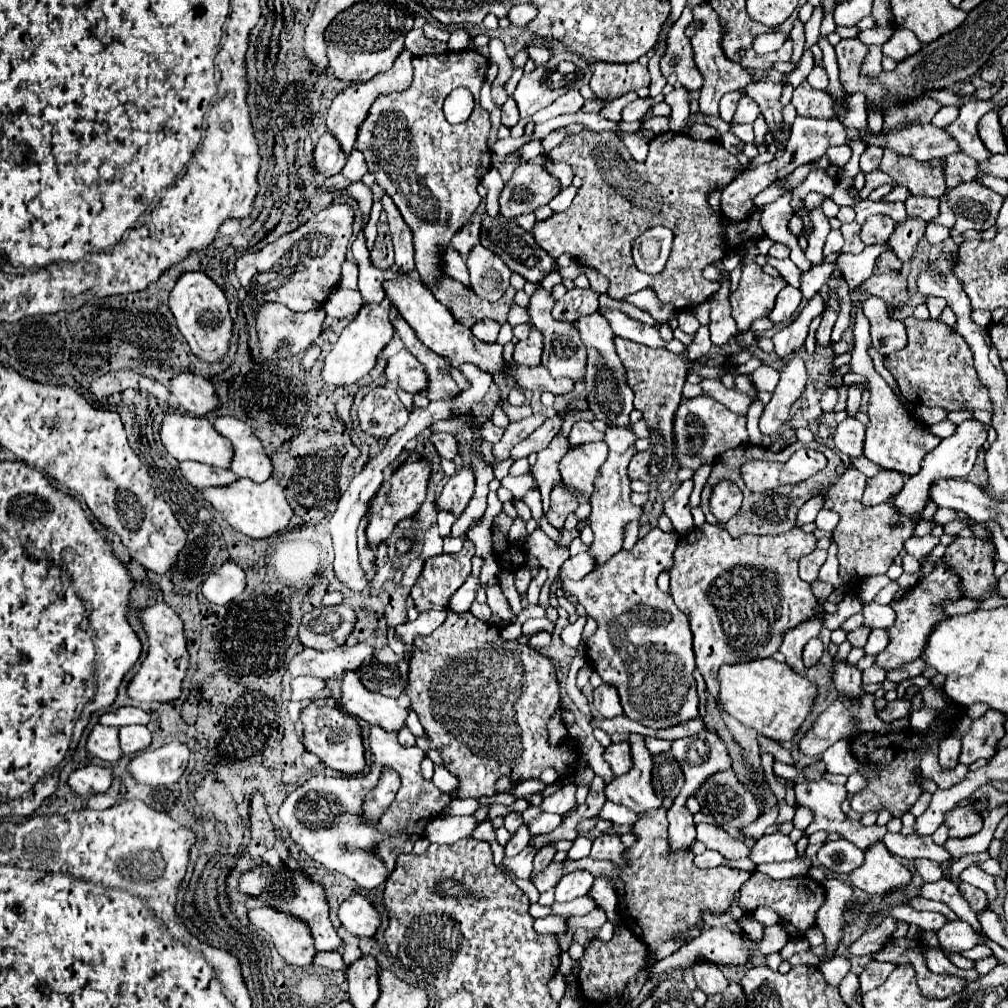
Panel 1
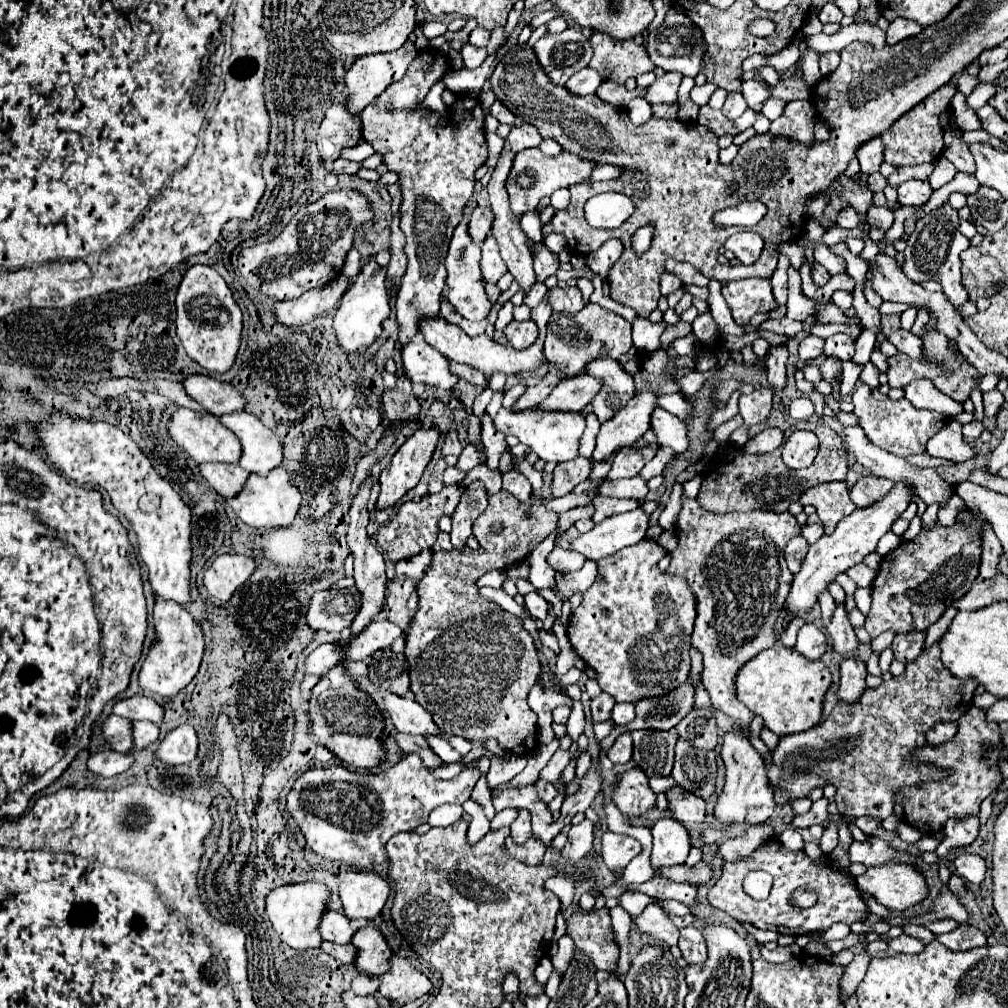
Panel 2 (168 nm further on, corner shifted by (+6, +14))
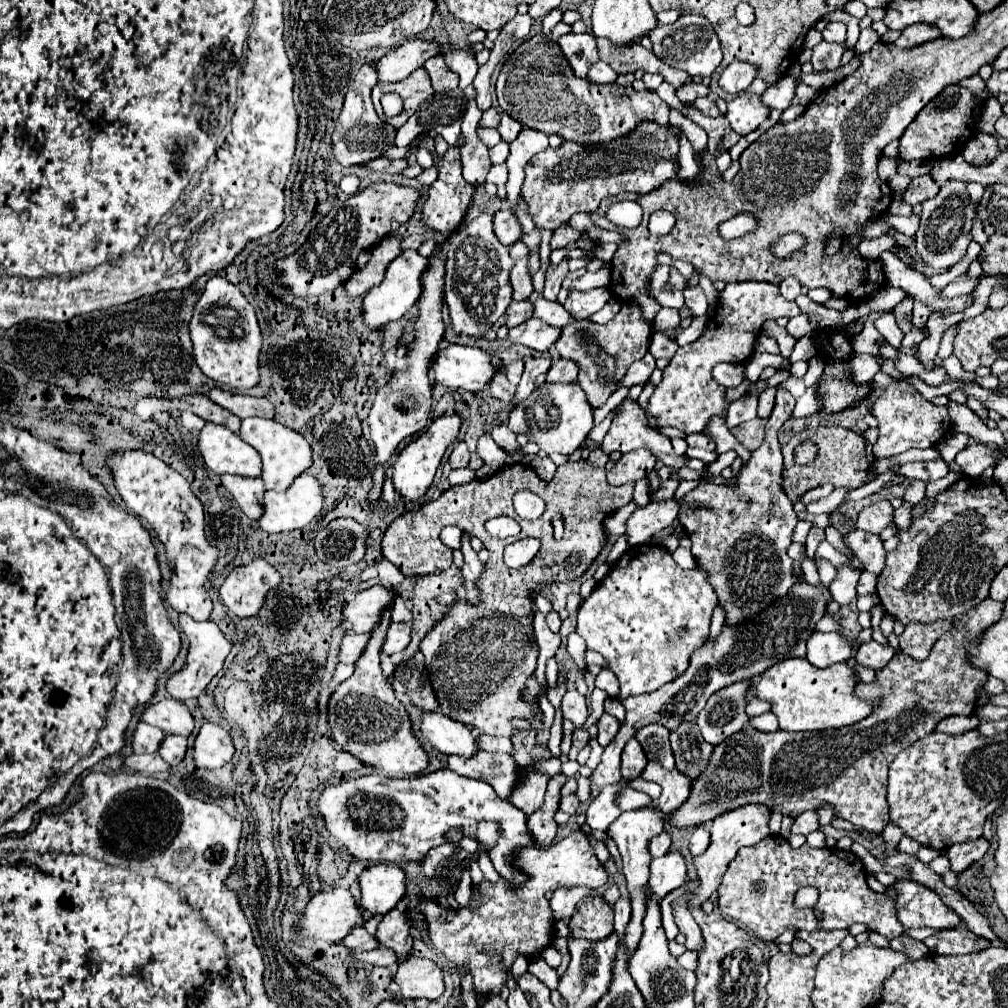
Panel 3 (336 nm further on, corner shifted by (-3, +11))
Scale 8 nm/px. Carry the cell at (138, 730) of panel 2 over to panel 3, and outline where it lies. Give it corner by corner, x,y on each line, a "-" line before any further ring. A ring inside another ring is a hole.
167,736
165,744
161,744
159,754
163,760
167,760
171,766
177,766
183,762
187,752
187,738
185,736

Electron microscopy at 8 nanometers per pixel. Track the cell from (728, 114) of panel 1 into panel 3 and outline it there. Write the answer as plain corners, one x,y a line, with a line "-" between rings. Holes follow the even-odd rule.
743,92
729,102
725,118
731,122
731,128
737,134
745,136
745,134
757,130
767,120
769,112
771,112
771,108
761,102
761,96

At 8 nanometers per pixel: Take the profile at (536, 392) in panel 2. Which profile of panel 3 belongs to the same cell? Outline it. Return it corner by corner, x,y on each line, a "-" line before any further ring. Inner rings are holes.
559,358
557,362
553,362
551,370
547,372
547,382
575,382
579,374
579,366
575,360
569,358

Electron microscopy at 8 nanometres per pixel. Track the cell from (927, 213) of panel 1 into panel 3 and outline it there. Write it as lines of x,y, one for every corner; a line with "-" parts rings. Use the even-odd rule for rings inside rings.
917,176
907,186
903,200
913,206
913,204
921,204
921,202
937,196
937,192
939,192
939,184
931,176

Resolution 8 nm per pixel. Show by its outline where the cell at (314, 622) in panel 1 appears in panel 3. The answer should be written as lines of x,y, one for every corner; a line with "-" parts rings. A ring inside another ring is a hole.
373,586
369,590
361,590
351,604
345,604
343,620
351,624
355,632
371,632
381,622
383,610
393,606
395,598
397,590
387,586

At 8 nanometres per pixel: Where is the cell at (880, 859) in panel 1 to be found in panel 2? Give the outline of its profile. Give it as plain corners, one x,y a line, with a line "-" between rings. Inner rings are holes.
902,861
866,867
866,871
858,877
858,887
872,893
884,907
896,911
904,911
928,895
922,873

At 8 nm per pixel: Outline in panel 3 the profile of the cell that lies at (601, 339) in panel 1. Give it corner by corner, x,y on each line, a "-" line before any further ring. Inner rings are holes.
623,402
613,418
613,424
601,444
605,452
627,454
637,448
651,450
665,466
671,468
671,474
681,470
687,464
685,454
675,454
671,440
661,432
647,426
647,418
639,402

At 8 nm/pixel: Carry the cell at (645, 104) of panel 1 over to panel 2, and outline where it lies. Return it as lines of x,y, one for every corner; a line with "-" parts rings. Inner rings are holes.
664,73
662,77
658,77
658,79
646,89
644,99
646,99
650,105
654,105
654,103
674,103
680,81
682,81
682,75
680,75
680,73

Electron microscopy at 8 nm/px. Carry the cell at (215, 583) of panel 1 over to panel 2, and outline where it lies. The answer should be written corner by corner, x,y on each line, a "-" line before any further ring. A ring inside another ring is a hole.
218,555
204,573
204,587
212,597
228,601
254,569
254,559
246,555

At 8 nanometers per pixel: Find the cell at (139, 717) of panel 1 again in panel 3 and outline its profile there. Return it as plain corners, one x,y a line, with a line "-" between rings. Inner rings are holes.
161,700
155,706
143,710
143,722
161,728
167,734
189,736
195,728
195,720
189,708
179,700

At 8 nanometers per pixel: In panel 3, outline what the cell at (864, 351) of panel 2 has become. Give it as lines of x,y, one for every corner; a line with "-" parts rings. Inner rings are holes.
963,274
963,276
955,278
949,286
943,288
943,296
961,296
961,294
969,294
969,292
973,292
973,288
979,284
979,280
981,280
981,278

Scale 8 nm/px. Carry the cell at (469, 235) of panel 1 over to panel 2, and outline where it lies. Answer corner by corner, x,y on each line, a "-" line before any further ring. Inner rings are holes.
476,207
468,221
468,235
472,237
474,243
480,245
480,241
484,241
484,235
488,233
490,225
492,225
492,211
488,207

